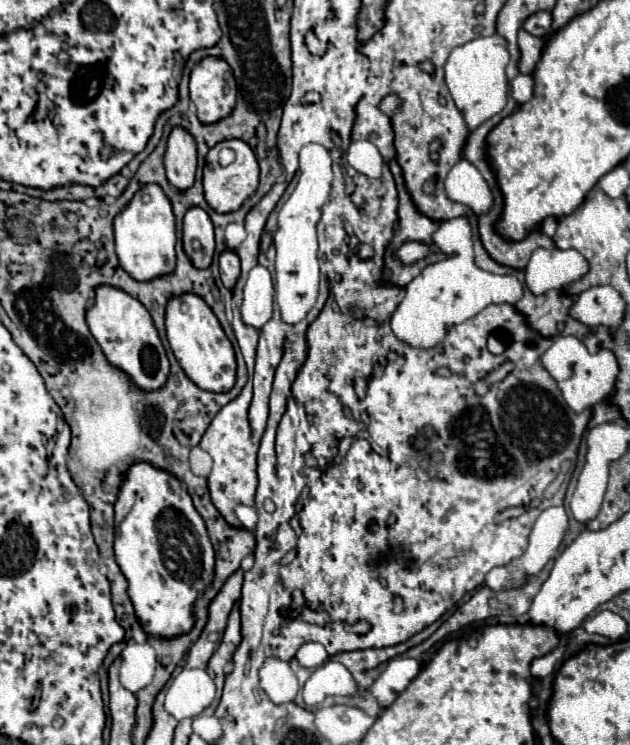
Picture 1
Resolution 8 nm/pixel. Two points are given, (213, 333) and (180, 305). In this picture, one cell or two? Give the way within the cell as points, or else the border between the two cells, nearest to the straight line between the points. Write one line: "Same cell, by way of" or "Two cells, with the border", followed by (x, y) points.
Same cell, by way of (188, 324)

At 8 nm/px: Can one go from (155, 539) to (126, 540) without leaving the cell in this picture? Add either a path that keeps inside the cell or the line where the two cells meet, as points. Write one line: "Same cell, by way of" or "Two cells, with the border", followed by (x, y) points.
Same cell, by way of (136, 543)

